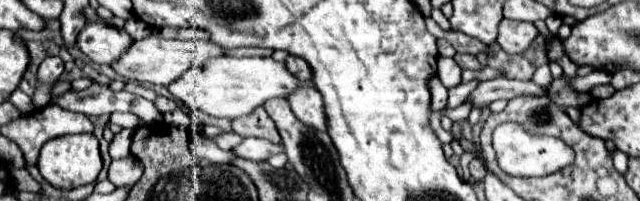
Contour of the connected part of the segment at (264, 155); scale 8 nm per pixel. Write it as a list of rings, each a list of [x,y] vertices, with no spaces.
[[[243,138],[243,142],[233,152],[245,160],[267,160],[283,152],[283,144],[281,142],[273,144],[269,140],[259,140],[259,138]]]

